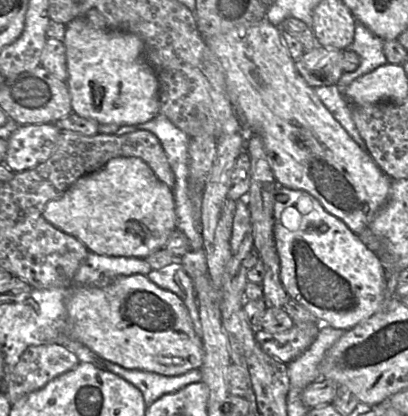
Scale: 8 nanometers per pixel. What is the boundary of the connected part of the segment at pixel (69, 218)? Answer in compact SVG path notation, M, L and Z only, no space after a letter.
M138 157L113 158L108 161L101 169L82 176L75 183L73 183L61 197L48 202L41 216L57 229L81 241L90 252L105 256L134 257L141 259L145 259L152 253L163 249L171 233L176 230L177 224L175 197L172 189L166 186L160 179L158 179L151 168L141 158Z

